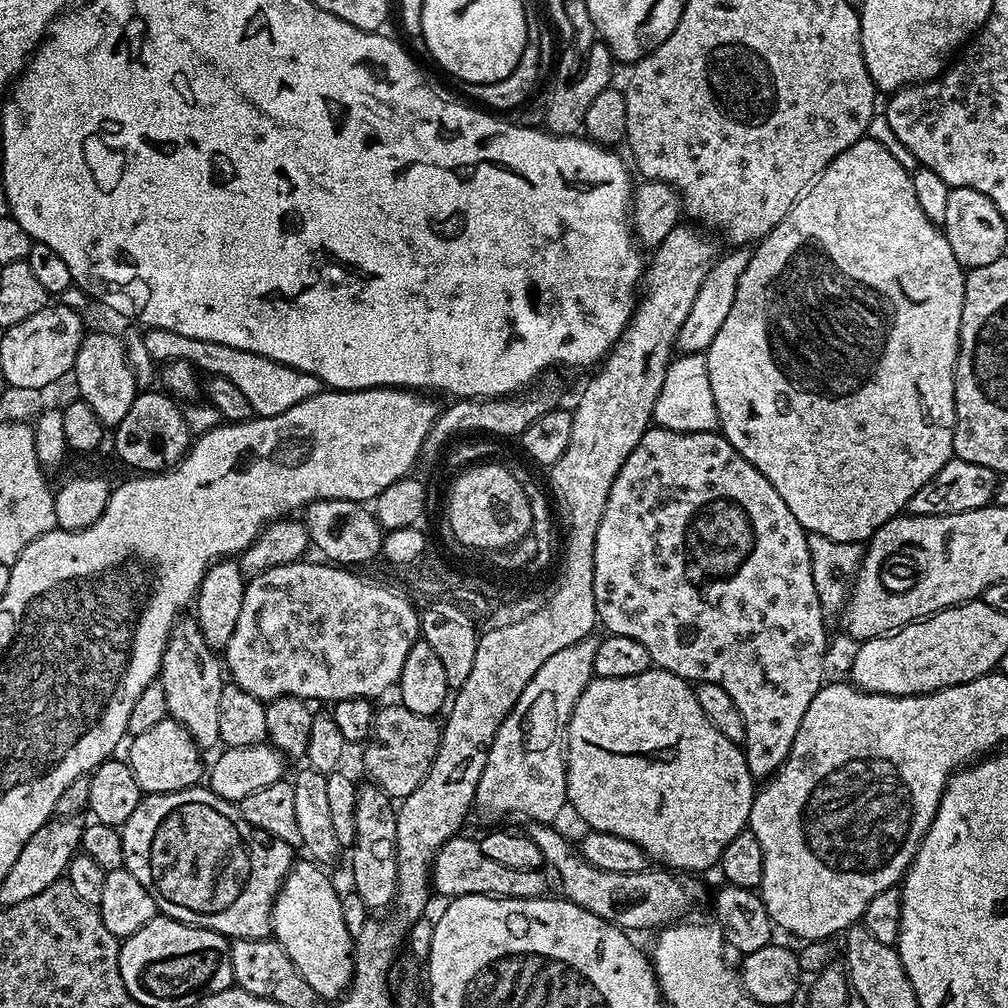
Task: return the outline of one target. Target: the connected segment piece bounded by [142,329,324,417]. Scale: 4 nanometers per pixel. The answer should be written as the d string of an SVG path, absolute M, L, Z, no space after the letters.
M147 329L142 340L145 352L154 360L166 364L171 361L187 361L195 369L208 372L207 375L218 375L233 382L241 391L242 396L250 403L256 416L273 417L285 413L291 406L312 398L314 394L323 391L324 385L312 374L294 370L285 364L274 362L264 355L251 354L236 347L224 346L221 343L186 338L182 334L164 329Z

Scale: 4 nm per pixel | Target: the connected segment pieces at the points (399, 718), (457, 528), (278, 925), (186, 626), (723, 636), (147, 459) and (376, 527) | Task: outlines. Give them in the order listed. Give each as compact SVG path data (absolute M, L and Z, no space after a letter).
M399 702L385 708L377 707L372 718L370 739L363 745L367 779L393 798L414 794L440 749L440 730L441 725L433 717L414 714L414 710L406 710L406 706Z
M500 462L465 467L448 492L448 528L468 548L511 549L532 531L531 504L512 468Z
M304 858L304 861L293 863L292 869L284 879L284 885L272 904L272 930L271 935L286 950L290 962L298 966L298 974L306 978L306 986L314 990L321 1001L339 1001L340 997L348 990L352 982L352 949L354 938L346 930L346 922L342 922L341 895L332 885L332 877L319 863Z
M181 618L172 625L172 633L168 635L166 650L162 654L158 682L166 690L168 716L177 720L192 735L200 749L208 750L208 748L217 747L220 744L218 702L222 702L222 690L226 683L226 676L222 671L221 657L213 652L210 646L206 646L206 638L202 638L202 630L196 625L195 619Z
M652 426L642 434L638 446L634 446L634 450L630 450L630 458L626 458L626 462L622 462L622 470L618 470L618 478L614 478L614 486L610 486L610 494L606 498L606 510L602 510L602 522L598 522L598 538L594 538L594 602L599 623L605 624L611 635L634 638L638 642L642 642L642 646L646 646L646 651L650 653L655 667L663 668L664 671L672 672L689 682L702 684L714 682L714 686L722 686L722 690L726 690L726 694L730 694L730 698L738 706L738 710L742 714L742 722L746 722L746 734L742 747L752 777L764 782L780 771L780 767L788 760L790 746L794 742L794 734L798 734L798 726L802 726L802 718L806 715L810 702L814 702L814 694L818 694L818 690L826 680L824 677L824 655L828 652L828 632L824 629L826 608L818 598L818 590L814 590L814 574L810 570L808 533L798 522L798 518L794 518L794 514L790 514L790 506L786 506L786 502L782 502L782 498L778 498L778 490L774 490L774 486L770 486L770 482L766 482L766 478L762 478L762 474L758 474L758 470L754 470L754 466L750 466L750 462L746 462L746 458L742 458L742 454L738 454L738 450L734 450L734 446L730 446L730 442L719 431L679 432Z
M141 391L126 413L126 418L115 425L116 452L120 460L137 473L165 472L181 460L190 447L190 433L184 421L181 405L167 391Z
M315 500L313 504L303 509L302 521L308 529L309 541L324 555L321 557L327 558L336 566L356 566L352 564L364 564L367 560L381 555L380 547L384 541L384 532L375 515L369 509L367 512L364 508L367 507L359 500Z

